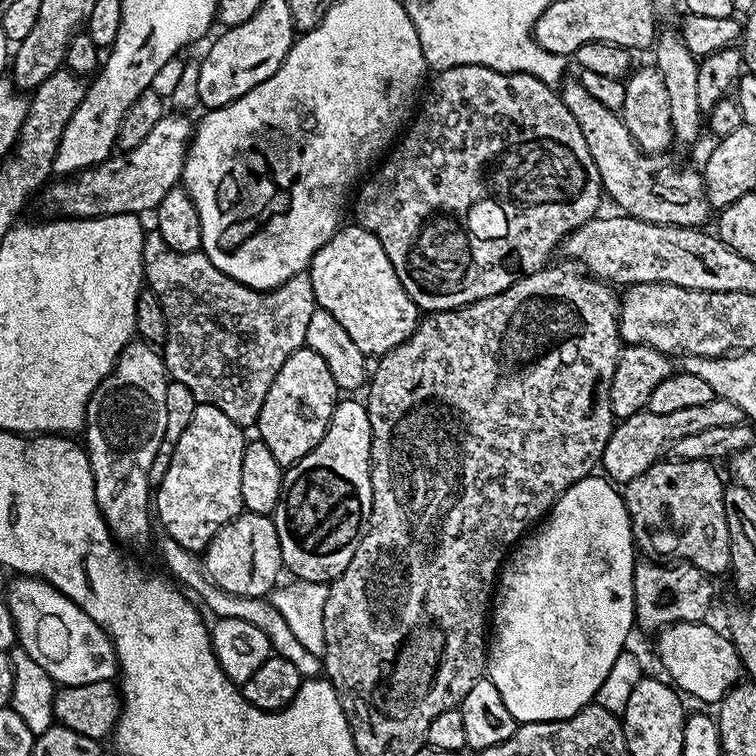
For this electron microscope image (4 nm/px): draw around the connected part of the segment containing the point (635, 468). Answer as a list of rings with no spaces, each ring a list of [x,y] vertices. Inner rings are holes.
[[[719,398],[705,402],[702,406],[673,410],[671,414],[654,414],[647,410],[638,411],[630,418],[619,421],[613,427],[604,447],[603,475],[609,481],[623,486],[636,478],[638,474],[645,472],[651,464],[657,463],[658,457],[661,455],[659,452],[664,447],[665,451],[684,436],[698,434],[701,430],[710,430],[714,426],[738,426],[745,423],[745,420],[744,412],[738,406],[734,406],[734,402],[726,402]]]

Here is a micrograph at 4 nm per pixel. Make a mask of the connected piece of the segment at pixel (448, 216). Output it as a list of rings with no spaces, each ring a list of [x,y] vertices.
[[[477,64],[447,68],[436,72],[433,77],[432,85],[430,80],[423,93],[422,103],[414,119],[407,125],[395,147],[379,161],[380,169],[376,173],[373,171],[364,185],[359,185],[360,193],[354,196],[355,223],[382,242],[382,250],[386,250],[386,258],[390,258],[394,274],[398,274],[398,282],[402,282],[406,294],[410,294],[417,309],[425,313],[445,312],[473,304],[482,298],[490,298],[509,288],[520,277],[545,267],[549,263],[548,255],[552,247],[555,244],[557,247],[575,228],[597,215],[601,211],[600,196],[602,200],[598,166],[594,166],[594,158],[590,158],[590,149],[586,146],[586,138],[582,138],[582,130],[578,130],[578,122],[574,122],[574,114],[566,110],[553,85],[545,84],[541,77],[531,72],[499,72]]]

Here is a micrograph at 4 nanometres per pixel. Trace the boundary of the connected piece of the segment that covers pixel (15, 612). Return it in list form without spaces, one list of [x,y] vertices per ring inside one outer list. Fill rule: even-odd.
[[[19,574],[13,575],[11,578],[13,580],[8,584],[6,595],[10,614],[14,618],[19,647],[26,654],[30,654],[30,658],[34,658],[34,662],[38,662],[38,666],[42,666],[42,670],[46,670],[46,674],[50,674],[53,684],[69,688],[70,686],[86,686],[90,682],[117,679],[116,648],[109,636],[96,625],[94,618],[90,618],[90,614],[83,612],[73,600],[66,598],[56,587],[45,580]]]

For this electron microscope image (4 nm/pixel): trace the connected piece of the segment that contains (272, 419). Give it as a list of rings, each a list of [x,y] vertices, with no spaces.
[[[302,347],[282,362],[282,370],[278,370],[266,402],[262,402],[259,439],[270,446],[270,454],[278,458],[281,466],[294,465],[322,442],[337,403],[338,389],[326,362],[322,362],[314,349]]]

